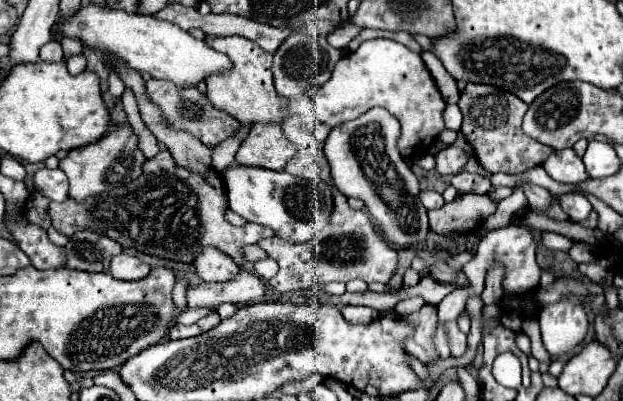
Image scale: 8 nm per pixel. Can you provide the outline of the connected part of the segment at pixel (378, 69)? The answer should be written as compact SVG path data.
M390 39L364 41L354 53L344 55L324 87L314 91L316 119L330 129L360 117L372 107L384 107L400 121L402 135L398 139L398 149L404 159L428 151L436 137L446 129L442 119L446 103L422 57Z

